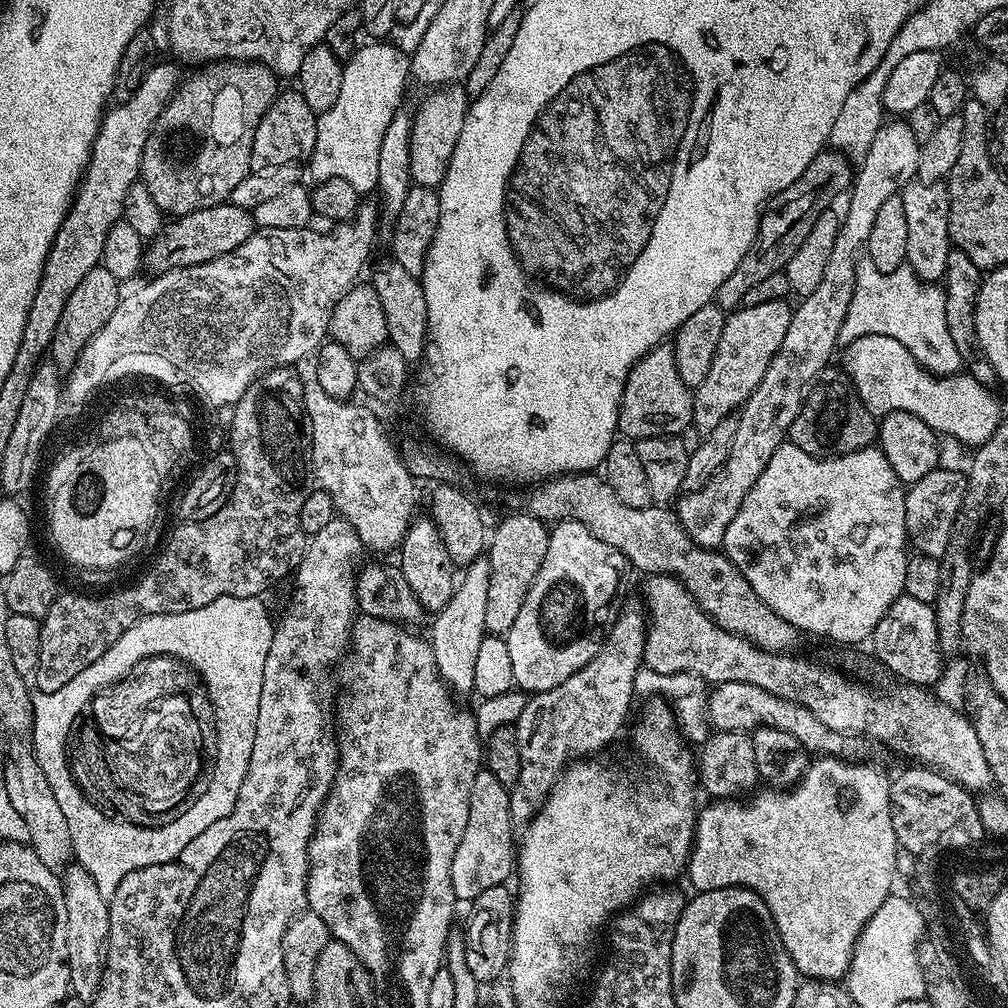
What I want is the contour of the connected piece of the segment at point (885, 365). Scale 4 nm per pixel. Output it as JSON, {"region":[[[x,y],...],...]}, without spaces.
{"region":[[[866,334],[850,342],[843,351],[842,367],[854,382],[862,402],[874,414],[897,410],[909,412],[920,416],[922,422],[926,422],[926,426],[930,426],[941,437],[949,436],[960,444],[972,444],[971,446],[985,444],[1000,425],[1002,419],[1000,404],[996,401],[996,396],[992,393],[993,389],[989,385],[978,382],[970,374],[933,376],[931,372],[924,371],[914,358],[914,354],[910,354],[910,350],[906,350],[906,346],[898,342],[898,338],[890,338],[886,334]]]}

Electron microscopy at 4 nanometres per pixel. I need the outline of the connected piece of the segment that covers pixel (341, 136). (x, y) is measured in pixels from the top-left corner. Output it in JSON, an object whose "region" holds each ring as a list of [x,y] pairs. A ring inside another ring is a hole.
{"region":[[[364,42],[357,47],[351,56],[343,61],[342,87],[338,98],[330,110],[319,113],[316,117],[318,138],[314,142],[314,150],[310,157],[313,181],[319,182],[330,178],[342,178],[350,182],[356,191],[367,194],[377,187],[378,150],[382,150],[382,136],[386,134],[386,126],[390,126],[390,118],[401,111],[400,99],[404,96],[404,87],[410,84],[410,56],[392,42]]]}

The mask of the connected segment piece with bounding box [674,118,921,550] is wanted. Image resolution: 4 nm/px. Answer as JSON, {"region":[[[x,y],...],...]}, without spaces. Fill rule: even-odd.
{"region":[[[896,118],[880,127],[870,142],[870,150],[866,150],[866,158],[859,161],[857,168],[860,169],[857,172],[855,169],[846,196],[848,213],[843,213],[840,233],[838,238],[834,238],[834,251],[826,261],[814,294],[803,297],[800,305],[795,305],[786,338],[782,338],[778,354],[774,354],[766,366],[762,382],[758,382],[754,394],[750,394],[744,407],[739,409],[738,430],[734,434],[730,458],[726,458],[722,470],[718,470],[718,474],[714,474],[706,486],[693,492],[684,492],[675,505],[674,511],[682,522],[684,533],[700,548],[716,550],[723,545],[726,526],[734,522],[734,514],[738,514],[750,486],[758,482],[758,474],[766,470],[766,462],[770,462],[774,450],[785,443],[810,385],[823,368],[829,367],[831,360],[828,359],[832,351],[838,348],[842,322],[846,322],[846,314],[850,310],[850,298],[854,298],[858,271],[856,263],[862,260],[870,229],[874,227],[874,217],[886,201],[899,196],[905,186],[916,179],[920,148],[921,141],[914,138],[914,130],[903,119]]]}

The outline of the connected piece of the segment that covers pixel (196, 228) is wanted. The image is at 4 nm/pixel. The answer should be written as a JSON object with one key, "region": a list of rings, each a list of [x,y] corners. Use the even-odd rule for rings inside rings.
{"region":[[[230,202],[215,204],[165,223],[160,235],[147,245],[143,263],[152,274],[169,272],[171,268],[198,266],[222,258],[222,254],[230,254],[230,250],[238,250],[238,246],[242,246],[242,242],[246,242],[255,231],[256,219],[249,209]]]}

